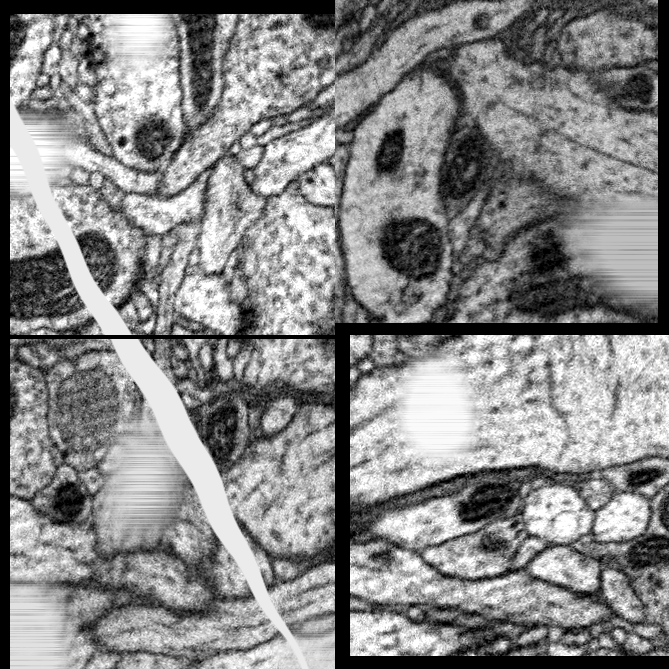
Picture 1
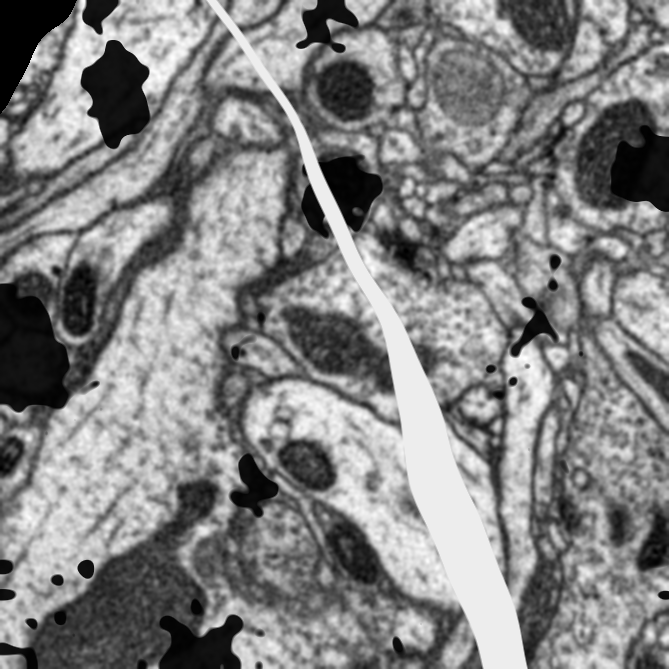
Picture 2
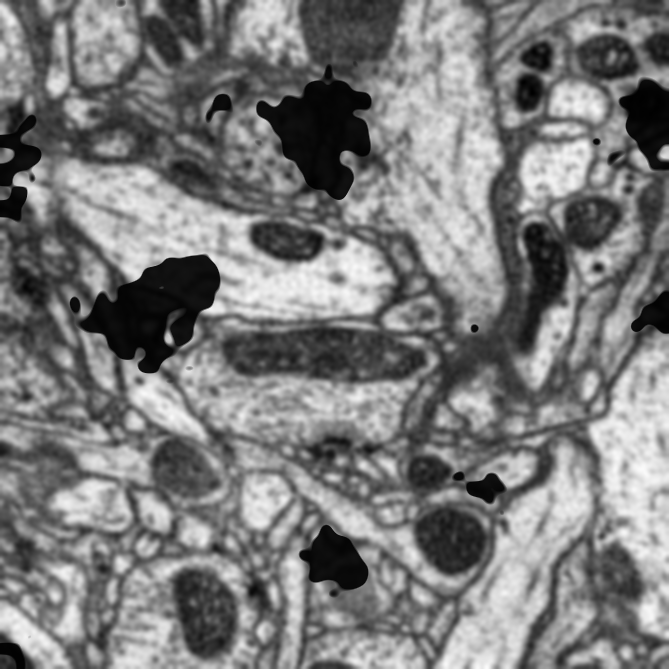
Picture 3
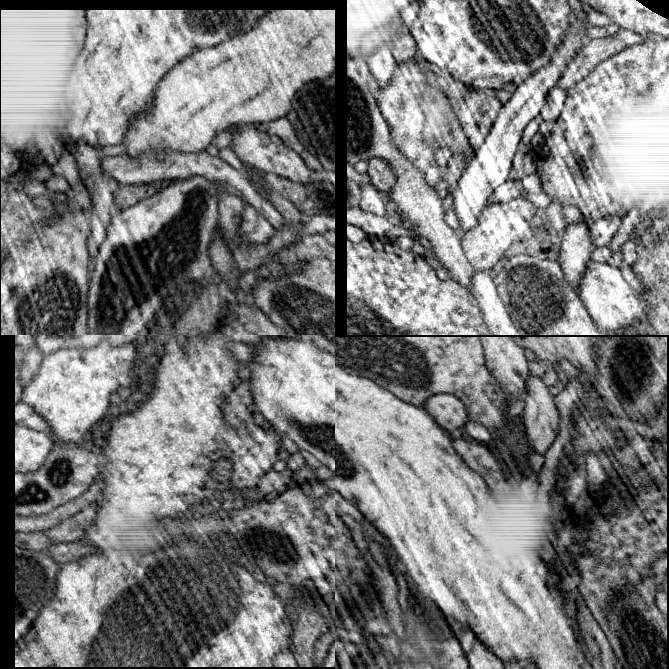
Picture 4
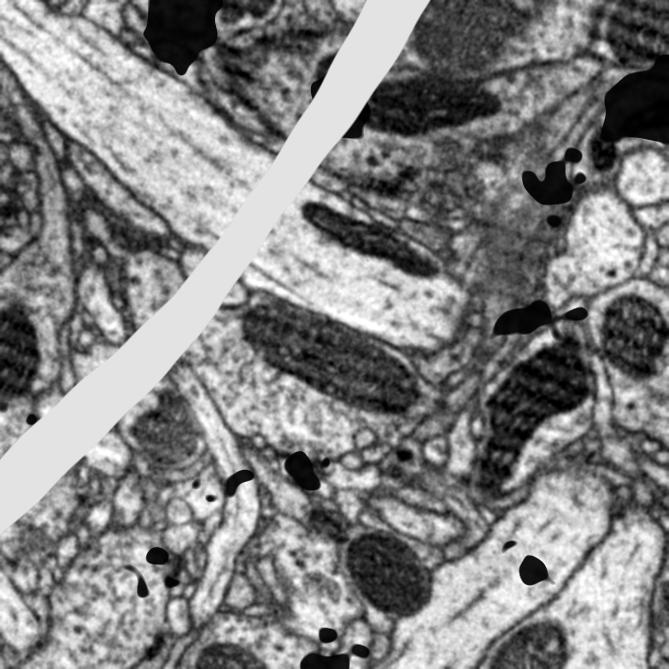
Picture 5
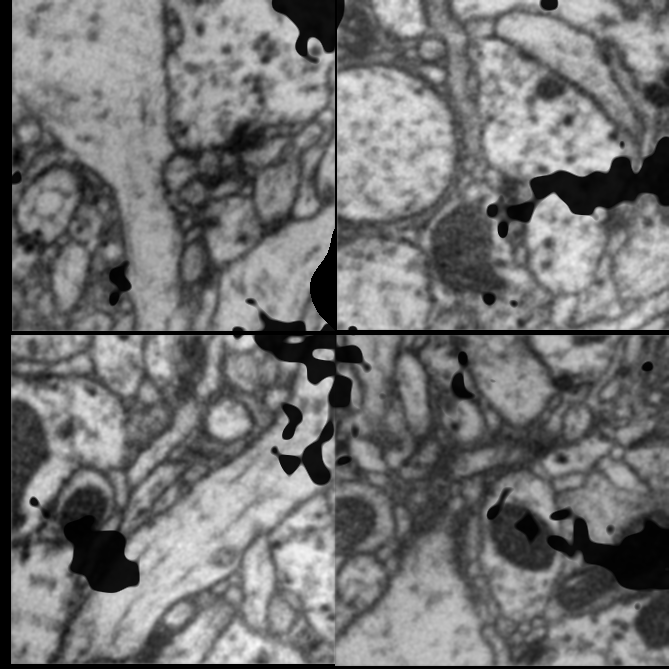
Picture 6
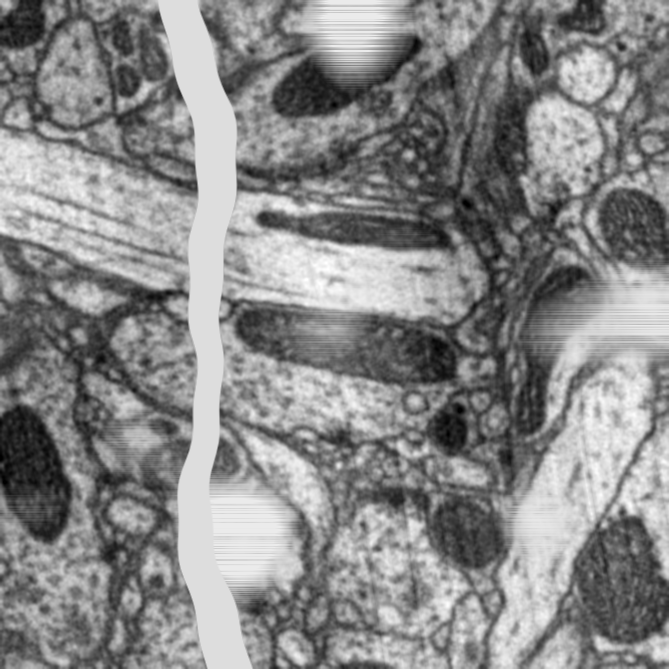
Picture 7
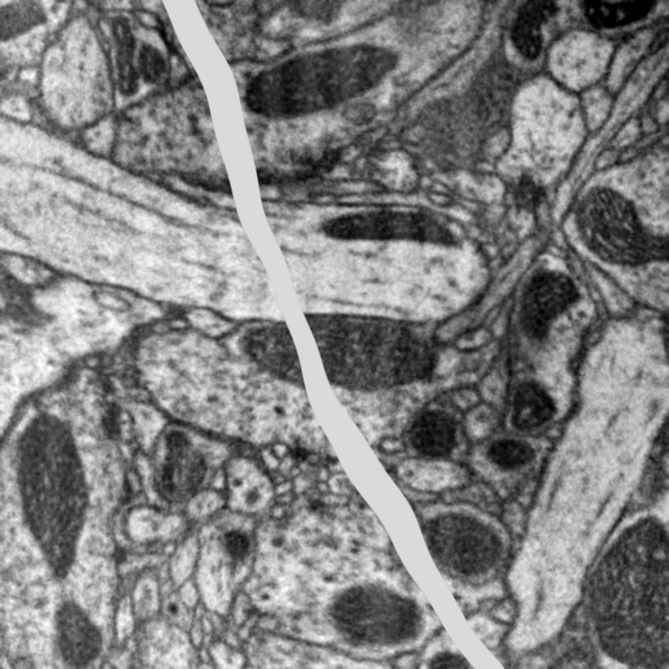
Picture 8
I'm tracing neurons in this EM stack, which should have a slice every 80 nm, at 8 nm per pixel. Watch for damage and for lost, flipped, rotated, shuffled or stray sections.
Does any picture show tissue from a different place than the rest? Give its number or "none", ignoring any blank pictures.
6

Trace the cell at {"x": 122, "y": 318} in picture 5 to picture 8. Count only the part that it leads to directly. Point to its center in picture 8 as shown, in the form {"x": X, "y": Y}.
{"x": 149, "y": 422}

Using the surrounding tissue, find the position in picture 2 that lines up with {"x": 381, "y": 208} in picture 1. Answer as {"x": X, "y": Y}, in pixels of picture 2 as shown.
{"x": 366, "y": 460}

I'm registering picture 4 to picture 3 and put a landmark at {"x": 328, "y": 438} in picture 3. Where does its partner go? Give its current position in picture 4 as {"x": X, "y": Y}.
{"x": 406, "y": 269}

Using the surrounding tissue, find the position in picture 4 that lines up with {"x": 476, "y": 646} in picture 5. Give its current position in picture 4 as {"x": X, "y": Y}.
{"x": 258, "y": 34}

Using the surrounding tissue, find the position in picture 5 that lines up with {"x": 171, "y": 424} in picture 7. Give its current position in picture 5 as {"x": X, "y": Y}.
{"x": 177, "y": 400}

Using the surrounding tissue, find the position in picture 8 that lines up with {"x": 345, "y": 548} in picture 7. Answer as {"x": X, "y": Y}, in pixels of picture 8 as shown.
{"x": 281, "y": 556}

